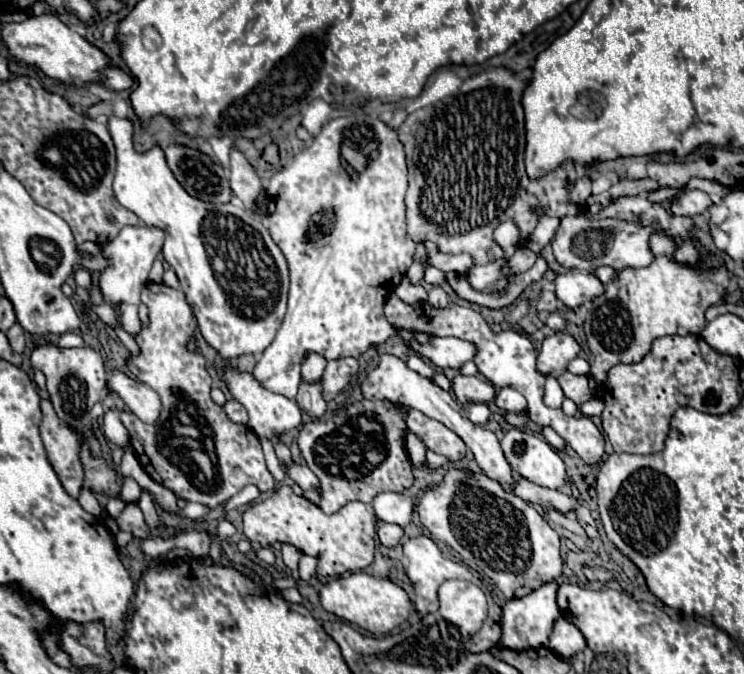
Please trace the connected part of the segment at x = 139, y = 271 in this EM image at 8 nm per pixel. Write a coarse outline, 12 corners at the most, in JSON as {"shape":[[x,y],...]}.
{"shape":[[124,226],[102,248],[104,304],[132,336],[164,232]]}

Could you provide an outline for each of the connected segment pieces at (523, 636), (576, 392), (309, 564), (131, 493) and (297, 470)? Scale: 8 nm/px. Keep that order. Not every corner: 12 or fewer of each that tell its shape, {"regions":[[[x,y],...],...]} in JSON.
{"regions":[[[548,582],[502,608],[500,646],[548,646],[556,582]],[[588,374],[559,376],[566,398],[578,407],[595,397],[597,384]],[[304,554],[298,562],[300,578],[308,582],[316,574],[318,558]],[[132,478],[124,482],[118,498],[138,500],[138,484]],[[288,464],[286,472],[302,490],[320,490],[308,466]]]}

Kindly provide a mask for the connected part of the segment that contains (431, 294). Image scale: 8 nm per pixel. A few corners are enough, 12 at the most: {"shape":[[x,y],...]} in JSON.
{"shape":[[440,286],[428,290],[428,304],[446,308],[446,292]]}

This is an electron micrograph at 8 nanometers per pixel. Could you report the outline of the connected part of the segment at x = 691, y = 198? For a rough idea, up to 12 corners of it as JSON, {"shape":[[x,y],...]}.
{"shape":[[690,190],[672,200],[672,214],[704,214],[714,202],[706,192]]}

